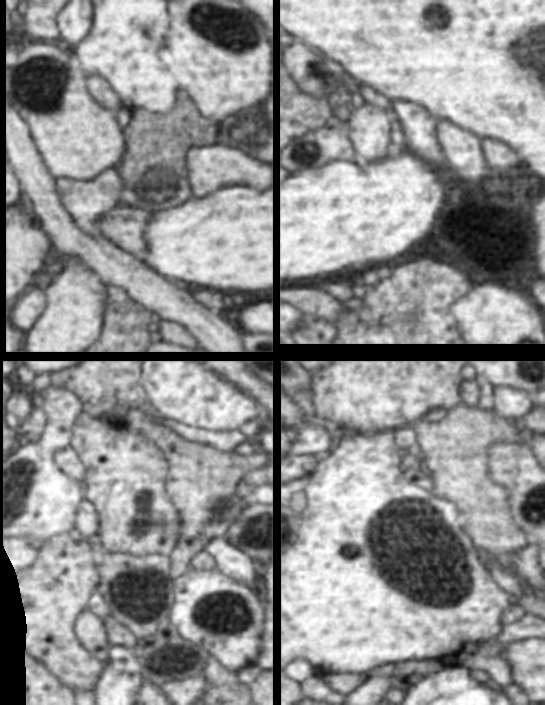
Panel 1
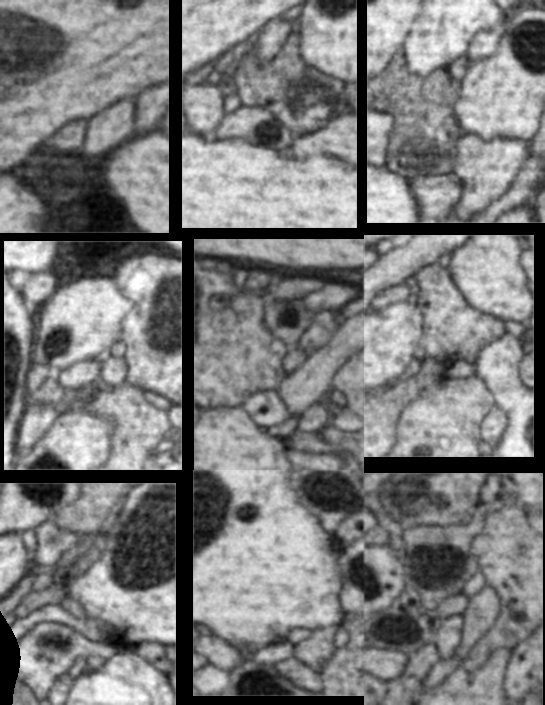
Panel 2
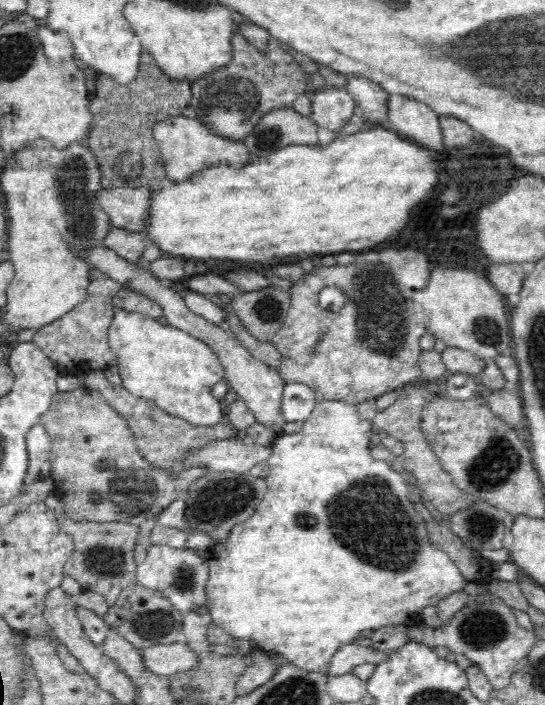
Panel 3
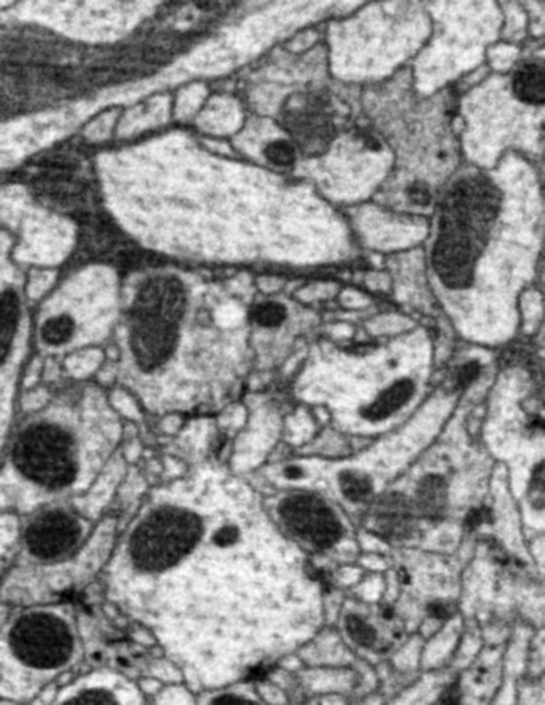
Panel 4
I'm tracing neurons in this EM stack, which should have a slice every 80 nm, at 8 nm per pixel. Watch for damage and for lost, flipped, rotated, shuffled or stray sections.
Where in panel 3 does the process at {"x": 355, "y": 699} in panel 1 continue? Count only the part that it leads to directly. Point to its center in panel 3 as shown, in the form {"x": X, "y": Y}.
{"x": 345, "y": 662}

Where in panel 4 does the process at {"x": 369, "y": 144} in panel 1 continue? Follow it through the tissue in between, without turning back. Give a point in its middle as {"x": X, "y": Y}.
{"x": 223, "y": 114}

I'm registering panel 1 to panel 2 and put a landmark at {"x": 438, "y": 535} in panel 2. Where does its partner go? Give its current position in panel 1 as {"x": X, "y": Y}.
{"x": 137, "y": 563}

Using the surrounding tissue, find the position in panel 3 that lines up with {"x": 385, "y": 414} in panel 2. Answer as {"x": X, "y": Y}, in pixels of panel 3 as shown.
{"x": 147, "y": 427}

